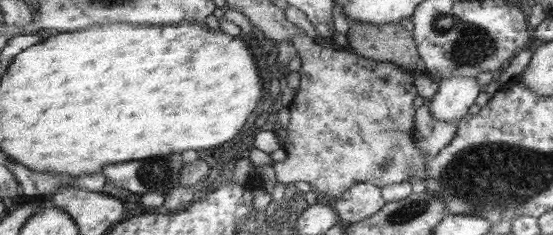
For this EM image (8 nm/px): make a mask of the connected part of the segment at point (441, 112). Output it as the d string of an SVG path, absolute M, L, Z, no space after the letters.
M453 77L441 80L439 92L430 101L430 110L439 121L458 121L468 115L471 107L475 105L477 97L485 91L485 86L479 85L475 77Z

